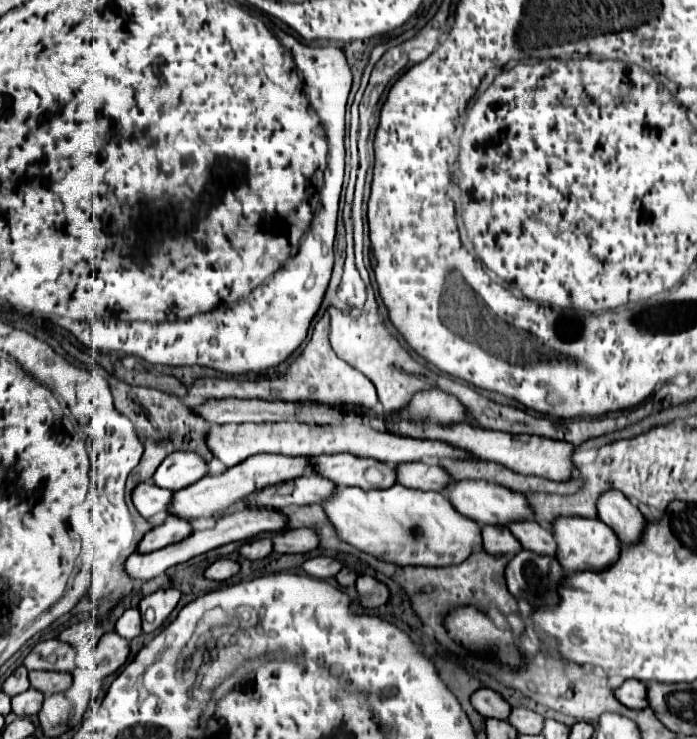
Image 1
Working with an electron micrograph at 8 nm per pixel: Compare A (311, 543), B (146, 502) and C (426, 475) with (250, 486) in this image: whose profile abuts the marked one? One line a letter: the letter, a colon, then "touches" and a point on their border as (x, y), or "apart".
A: apart
B: touches (170, 501)
C: apart

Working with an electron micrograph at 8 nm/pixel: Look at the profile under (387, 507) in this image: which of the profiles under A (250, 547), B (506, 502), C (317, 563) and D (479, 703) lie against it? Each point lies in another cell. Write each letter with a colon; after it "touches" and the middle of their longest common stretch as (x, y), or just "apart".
A: apart
B: touches (459, 512)
C: apart
D: apart

